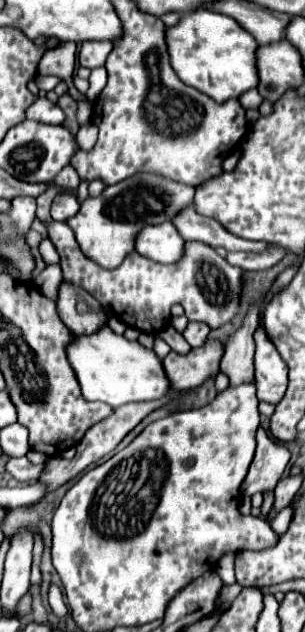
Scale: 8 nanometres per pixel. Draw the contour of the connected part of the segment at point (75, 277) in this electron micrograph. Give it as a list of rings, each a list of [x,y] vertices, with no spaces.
[[[48,185],[46,191],[38,197],[38,213],[36,217],[48,231],[48,239],[54,243],[60,255],[60,267],[64,273],[64,281],[72,285],[80,285],[92,297],[96,297],[102,305],[112,305],[116,317],[130,327],[136,327],[144,333],[158,333],[170,321],[172,305],[182,305],[188,321],[204,321],[212,325],[212,329],[222,327],[232,321],[240,311],[242,299],[242,275],[244,271],[228,265],[212,247],[200,243],[186,243],[184,257],[178,263],[162,265],[150,259],[144,259],[138,253],[130,253],[120,267],[102,269],[94,261],[90,261],[78,247],[72,229],[66,223],[54,221],[50,217],[50,208],[54,197],[58,195],[56,185]]]

